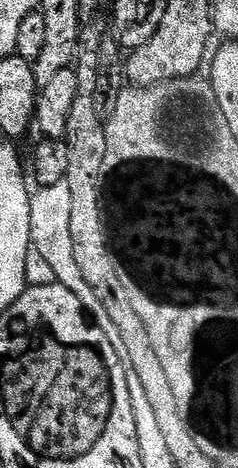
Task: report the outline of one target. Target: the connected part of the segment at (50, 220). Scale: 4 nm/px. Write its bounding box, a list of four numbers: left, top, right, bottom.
[30,182,122,348]

